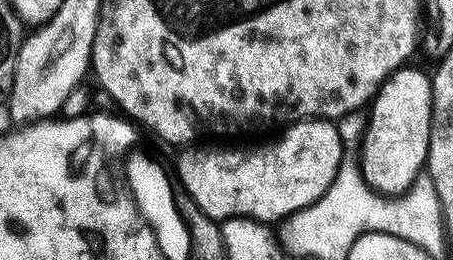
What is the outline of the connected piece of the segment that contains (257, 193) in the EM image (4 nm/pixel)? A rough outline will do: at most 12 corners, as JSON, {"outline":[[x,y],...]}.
{"outline":[[334,121],[258,148],[186,147],[180,187],[211,219],[280,222],[341,165]]}

